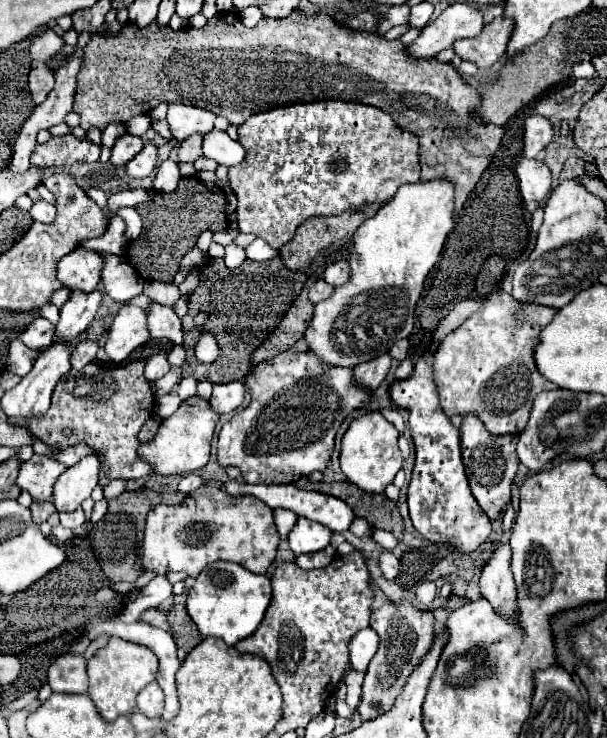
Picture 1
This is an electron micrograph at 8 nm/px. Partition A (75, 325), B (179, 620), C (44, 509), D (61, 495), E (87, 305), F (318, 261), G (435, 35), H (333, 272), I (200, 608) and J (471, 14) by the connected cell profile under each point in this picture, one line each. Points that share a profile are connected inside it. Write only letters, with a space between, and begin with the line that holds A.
A E
B
C
D
F
G J
H
I

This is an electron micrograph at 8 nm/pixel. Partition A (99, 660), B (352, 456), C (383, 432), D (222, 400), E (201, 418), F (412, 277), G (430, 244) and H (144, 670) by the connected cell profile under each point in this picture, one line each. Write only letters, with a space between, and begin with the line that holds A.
A H
B C
D
E
F G

